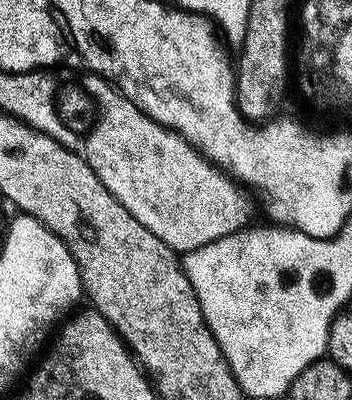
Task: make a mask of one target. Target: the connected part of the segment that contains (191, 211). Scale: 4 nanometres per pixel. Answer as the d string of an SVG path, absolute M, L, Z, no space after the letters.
M87 73L85 77L81 79L80 85L94 97L94 103L98 105L98 123L84 138L86 163L94 169L96 176L100 176L104 188L108 188L108 192L112 192L112 196L116 196L116 200L120 200L120 204L124 204L124 208L128 208L128 212L132 212L132 216L136 216L136 220L148 228L148 232L160 236L160 240L164 240L164 244L168 244L168 248L172 248L179 256L185 256L216 240L238 234L251 225L247 191L229 174L223 174L179 134L156 124L156 120L136 108L132 100L125 98L105 78L92 73Z

